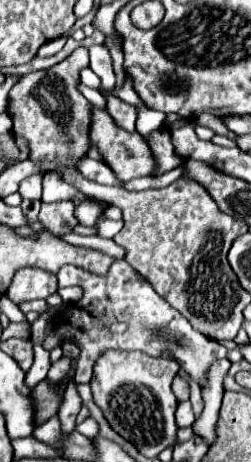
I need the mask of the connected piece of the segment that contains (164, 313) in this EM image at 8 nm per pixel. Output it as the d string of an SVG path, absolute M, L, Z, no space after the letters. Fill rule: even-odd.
M117 260L109 268L107 276L97 276L97 274L91 274L83 268L77 268L77 266L63 266L57 273L57 278L58 287L81 286L83 288L83 296L73 306L67 306L63 312L59 312L59 314L73 314L73 322L67 316L57 316L57 346L63 346L67 340L71 340L81 350L81 366L77 366L77 372L73 378L75 384L87 384L91 380L93 364L95 364L97 356L101 356L101 352L105 352L105 350L115 348L115 350L139 350L139 352L145 352L149 356L161 356L161 358L177 360L181 370L185 370L187 376L191 380L195 380L199 384L199 388L203 388L207 382L209 366L215 360L225 358L225 354L227 354L227 348L223 344L197 332L189 324L189 320L185 316L181 316L179 310L169 306L169 302L165 302L147 280L141 280L139 274L125 260Z

